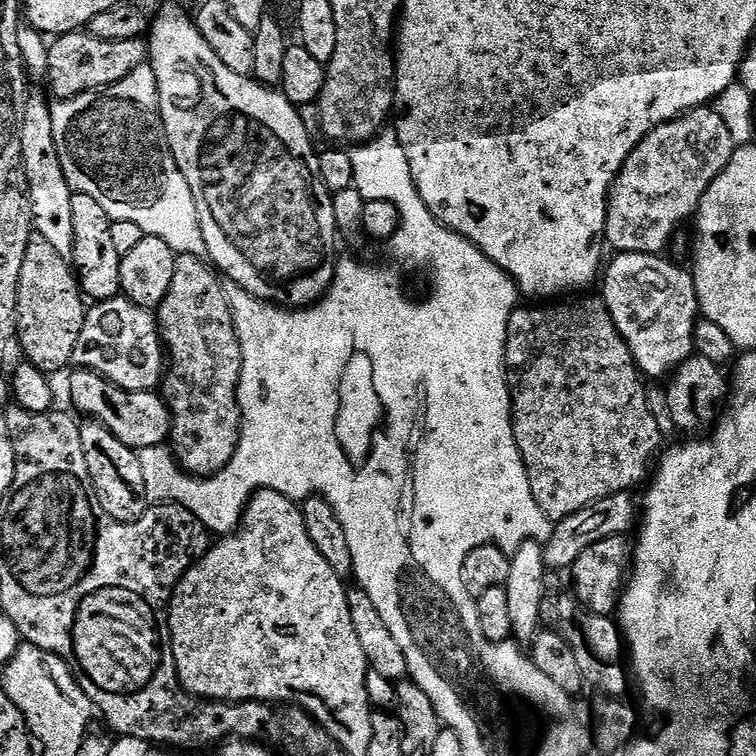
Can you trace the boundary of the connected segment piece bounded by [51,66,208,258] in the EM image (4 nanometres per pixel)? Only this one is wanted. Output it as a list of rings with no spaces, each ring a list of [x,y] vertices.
[[[151,66],[134,70],[109,88],[83,92],[69,100],[56,100],[51,110],[54,142],[70,187],[82,194],[90,194],[90,198],[95,198],[113,220],[134,222],[146,236],[162,238],[173,252],[181,256],[207,257],[202,226],[198,222],[198,206],[182,170],[178,170],[178,162],[174,162],[160,113],[158,82]]]

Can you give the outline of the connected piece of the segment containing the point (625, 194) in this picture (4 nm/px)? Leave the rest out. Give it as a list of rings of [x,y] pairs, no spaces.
[[[711,107],[693,108],[681,116],[659,124],[626,158],[622,170],[616,175],[612,189],[608,191],[608,213],[604,223],[604,234],[609,245],[621,252],[650,252],[663,253],[671,245],[677,235],[676,227],[683,220],[691,221],[702,202],[702,194],[726,170],[732,153],[738,145],[734,138],[730,138],[730,130],[726,130],[726,122],[718,118],[718,114]]]

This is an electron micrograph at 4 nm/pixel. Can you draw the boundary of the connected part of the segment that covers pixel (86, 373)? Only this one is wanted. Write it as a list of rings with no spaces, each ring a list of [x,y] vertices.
[[[76,368],[73,373],[68,380],[68,396],[72,399],[71,407],[81,417],[101,424],[110,434],[118,438],[119,442],[135,450],[158,446],[169,439],[172,415],[168,412],[163,395],[155,391],[127,392],[110,383],[105,376],[90,371],[89,368]]]

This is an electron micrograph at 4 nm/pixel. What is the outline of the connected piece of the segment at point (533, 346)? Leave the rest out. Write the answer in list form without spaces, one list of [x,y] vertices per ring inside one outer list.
[[[576,298],[565,299],[568,300],[565,304],[540,302],[537,303],[540,304],[537,308],[517,306],[508,323],[508,337],[506,338],[506,350],[504,351],[504,367],[508,374],[508,386],[512,390],[514,438],[518,442],[518,450],[522,454],[524,465],[528,468],[530,490],[534,490],[534,502],[538,502],[540,509],[553,522],[564,520],[570,514],[578,514],[578,510],[582,510],[610,494],[635,489],[635,484],[642,483],[641,485],[643,485],[649,479],[650,469],[662,448],[662,443],[660,444],[660,424],[656,421],[651,406],[648,405],[648,392],[644,389],[643,382],[645,383],[645,381],[642,379],[642,373],[636,367],[636,359],[630,354],[622,334],[618,334],[603,299],[572,299]]]

